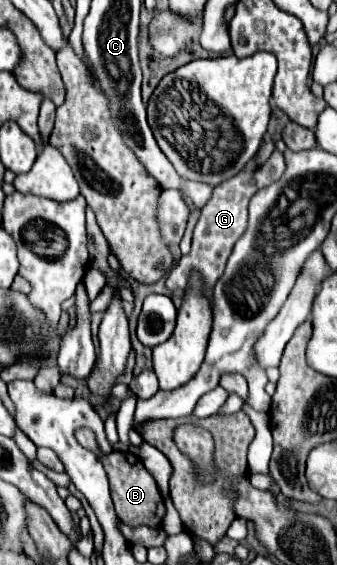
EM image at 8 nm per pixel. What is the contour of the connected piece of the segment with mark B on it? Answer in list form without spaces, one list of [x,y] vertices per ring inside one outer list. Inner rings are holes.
[[[88,428],[76,430],[76,440],[78,440],[86,450],[92,450],[92,452],[100,458],[100,462],[104,464],[104,470],[106,470],[108,480],[110,480],[110,492],[112,492],[116,516],[118,516],[124,524],[128,524],[130,528],[136,528],[136,526],[160,528],[160,526],[162,526],[162,516],[164,516],[164,508],[160,508],[162,496],[160,496],[160,490],[158,490],[156,480],[154,480],[152,474],[144,468],[142,460],[140,460],[138,456],[134,456],[132,452],[100,454],[100,448],[96,446],[96,438],[94,438],[92,430],[88,430]]]

